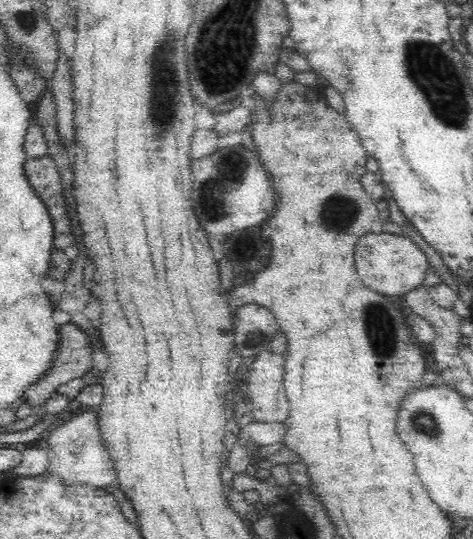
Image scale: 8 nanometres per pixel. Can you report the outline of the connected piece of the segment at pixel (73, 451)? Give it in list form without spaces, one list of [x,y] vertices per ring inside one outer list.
[[[93,411],[79,412],[77,416],[49,432],[48,438],[49,473],[57,475],[65,485],[91,484],[99,489],[116,485],[115,462],[108,452],[109,447],[101,437],[97,417]]]

